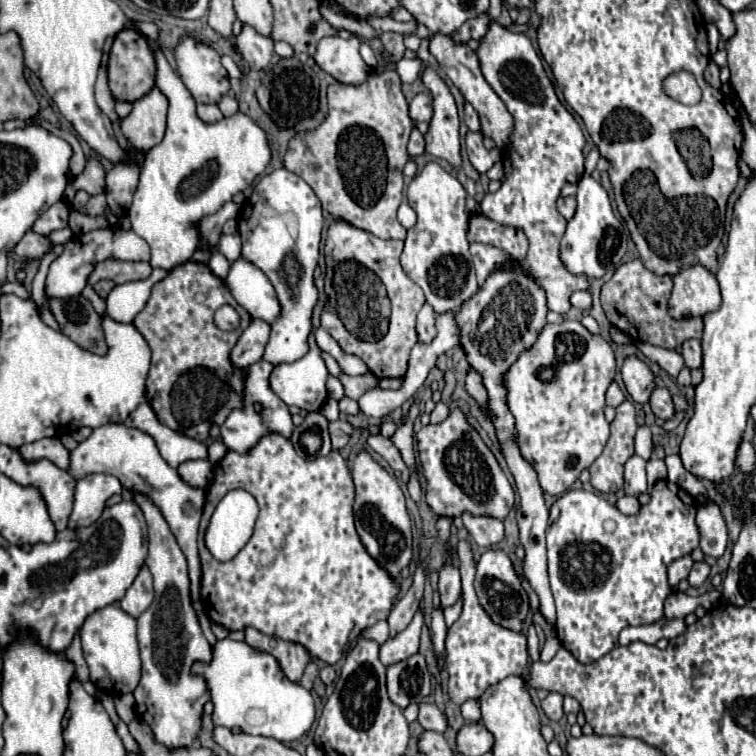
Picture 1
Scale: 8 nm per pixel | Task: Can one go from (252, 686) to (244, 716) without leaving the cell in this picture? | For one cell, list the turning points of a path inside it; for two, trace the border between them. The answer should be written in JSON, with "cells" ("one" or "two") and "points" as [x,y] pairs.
{"cells":"one","points":[[246,701]]}

